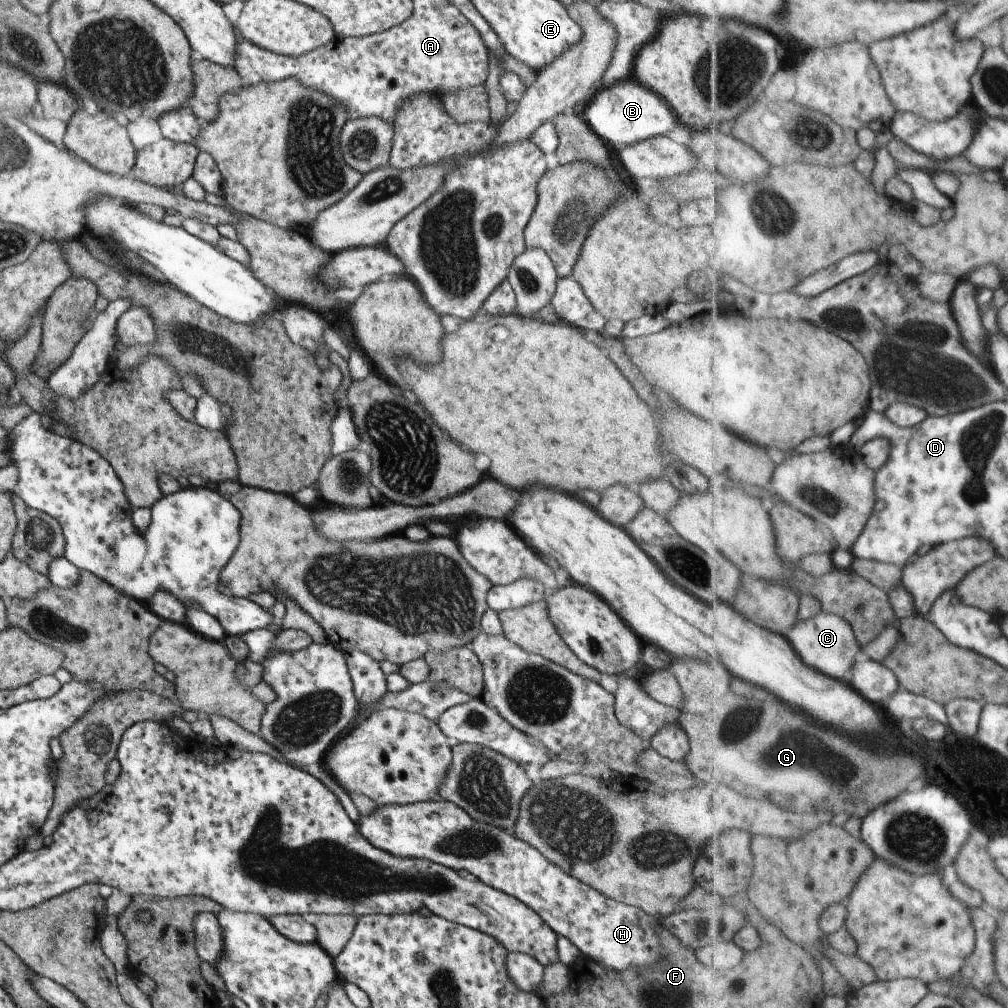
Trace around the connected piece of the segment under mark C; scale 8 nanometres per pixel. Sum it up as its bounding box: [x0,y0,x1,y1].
[785,611,862,682]

